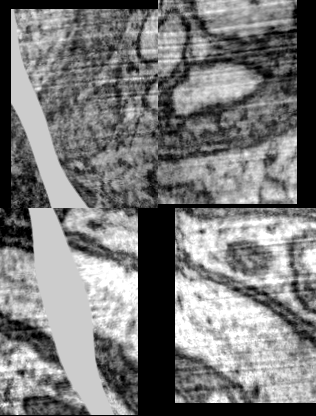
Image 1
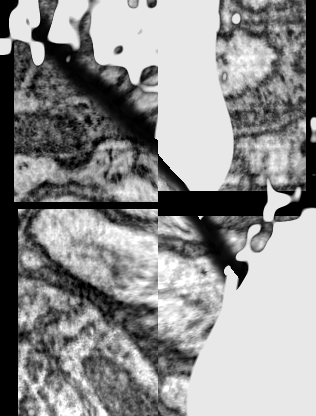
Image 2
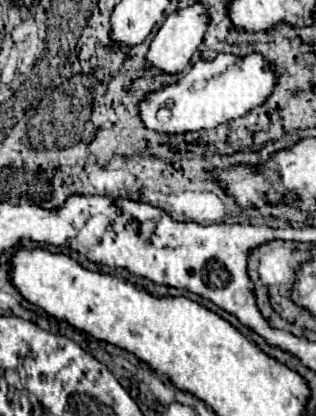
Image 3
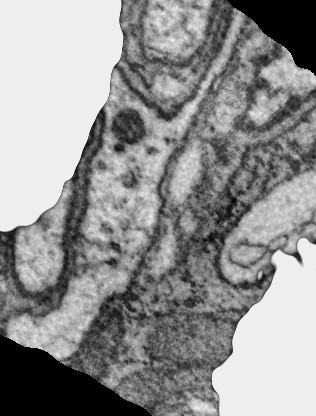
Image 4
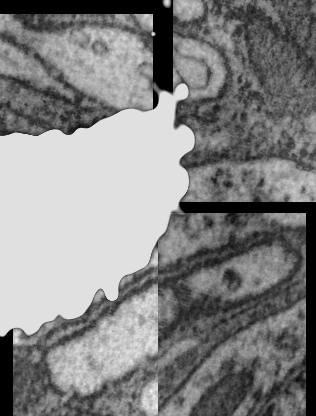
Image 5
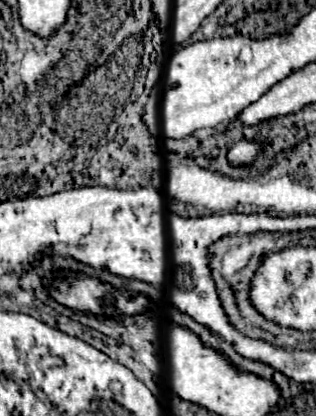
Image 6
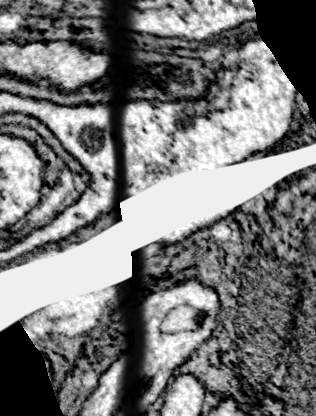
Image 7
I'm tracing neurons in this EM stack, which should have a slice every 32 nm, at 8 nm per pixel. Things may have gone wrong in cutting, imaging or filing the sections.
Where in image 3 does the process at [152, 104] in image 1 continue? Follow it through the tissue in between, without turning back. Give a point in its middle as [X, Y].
[176, 42]

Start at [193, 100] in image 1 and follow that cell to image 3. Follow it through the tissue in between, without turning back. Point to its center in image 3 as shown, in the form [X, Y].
[226, 89]

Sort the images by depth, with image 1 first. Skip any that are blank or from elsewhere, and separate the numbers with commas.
1, 2, 3, 4, 5, 6, 7

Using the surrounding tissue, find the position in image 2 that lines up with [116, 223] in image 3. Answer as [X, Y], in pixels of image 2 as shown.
[135, 163]

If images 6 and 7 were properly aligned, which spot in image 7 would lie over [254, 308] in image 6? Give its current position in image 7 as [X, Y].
[21, 145]

